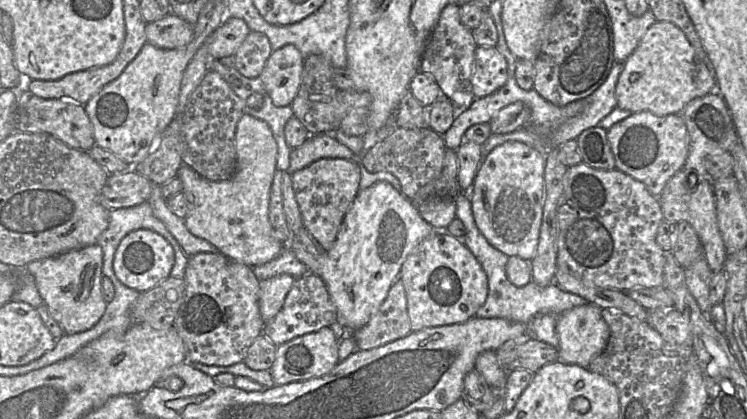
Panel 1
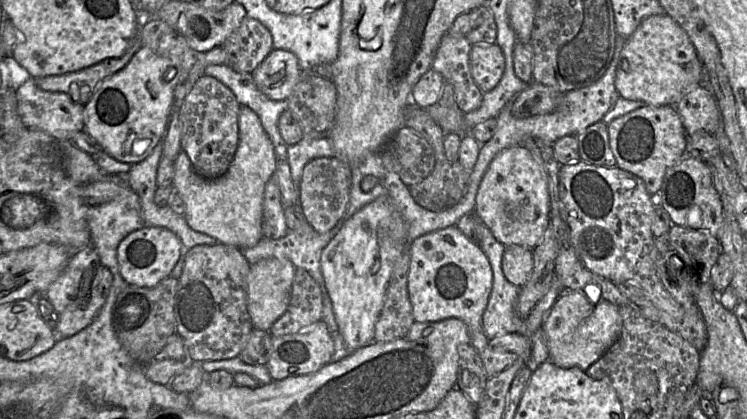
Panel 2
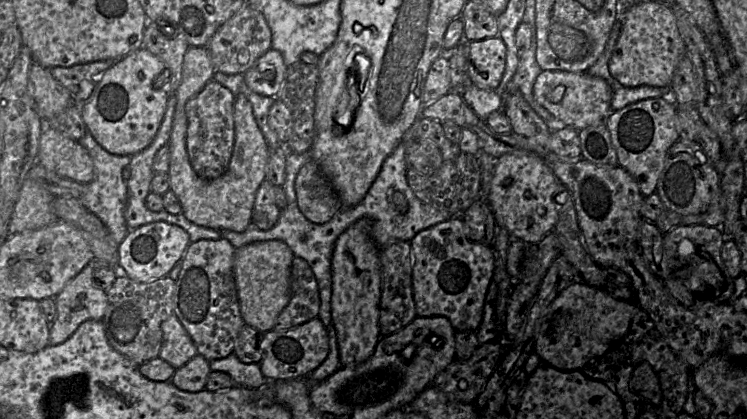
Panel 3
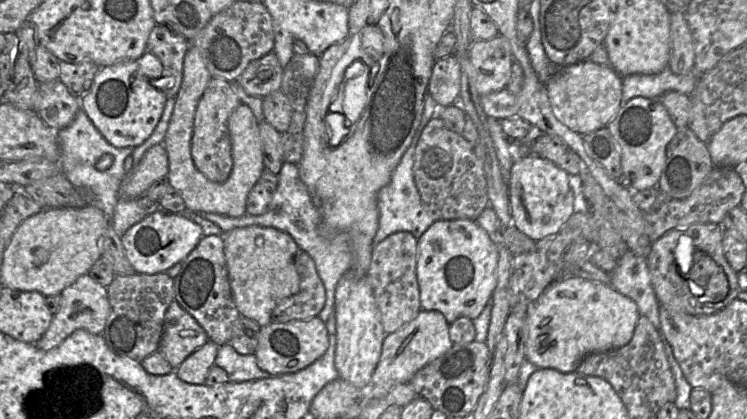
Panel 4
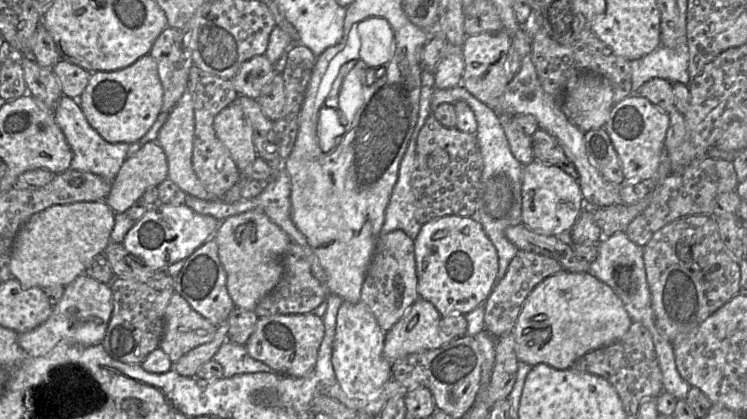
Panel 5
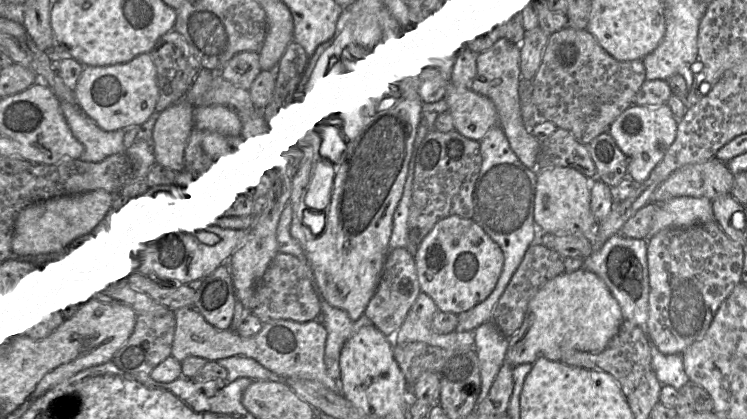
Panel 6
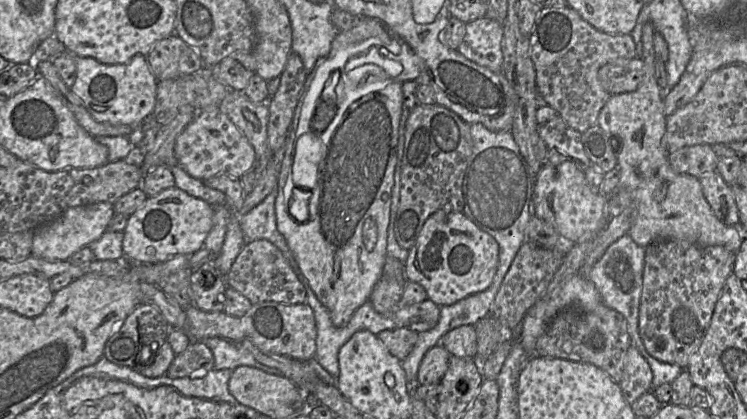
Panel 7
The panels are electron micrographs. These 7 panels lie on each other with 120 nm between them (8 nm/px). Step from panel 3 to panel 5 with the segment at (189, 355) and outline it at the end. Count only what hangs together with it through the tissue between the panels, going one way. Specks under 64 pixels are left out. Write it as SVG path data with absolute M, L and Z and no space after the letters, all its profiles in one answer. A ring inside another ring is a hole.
M174 292L165 309L164 332L159 347L175 363L193 348L211 341L216 327Z

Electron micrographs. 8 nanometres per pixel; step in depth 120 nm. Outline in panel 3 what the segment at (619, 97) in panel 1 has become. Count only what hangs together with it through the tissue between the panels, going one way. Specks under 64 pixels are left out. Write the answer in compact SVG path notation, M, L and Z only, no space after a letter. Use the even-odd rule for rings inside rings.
M655 1L640 2L620 11L622 29L609 60L612 77L624 87L670 87L674 70L686 54L671 7Z

